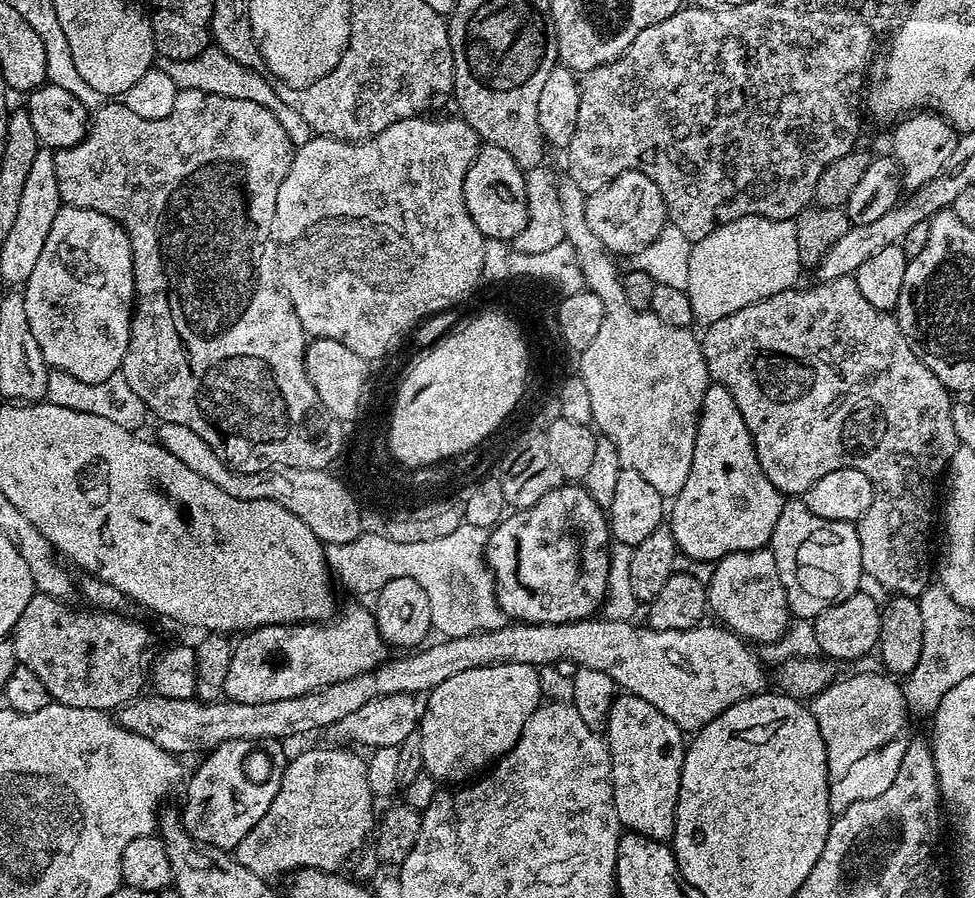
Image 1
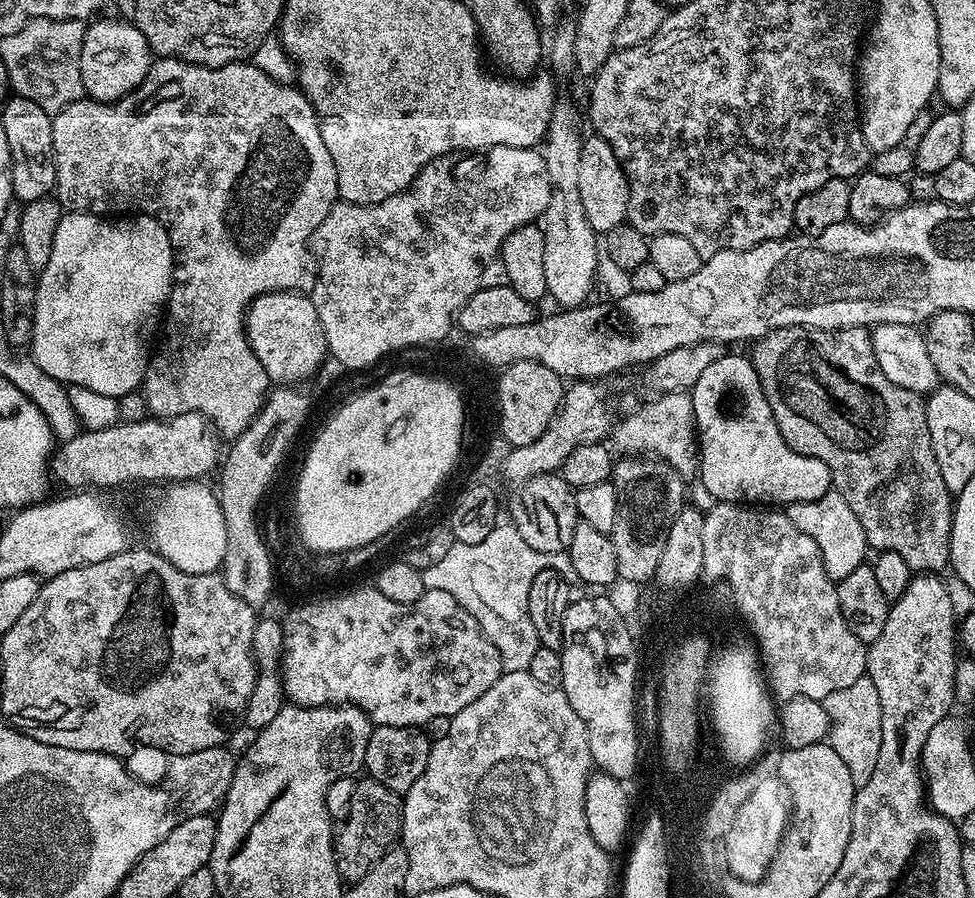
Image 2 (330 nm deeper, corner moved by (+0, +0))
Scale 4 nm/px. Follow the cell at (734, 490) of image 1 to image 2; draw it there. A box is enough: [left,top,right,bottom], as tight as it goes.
[690,354,833,506]

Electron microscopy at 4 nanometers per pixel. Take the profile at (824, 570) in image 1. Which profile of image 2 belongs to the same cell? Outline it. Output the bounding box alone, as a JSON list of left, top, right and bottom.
[786,490,870,582]

